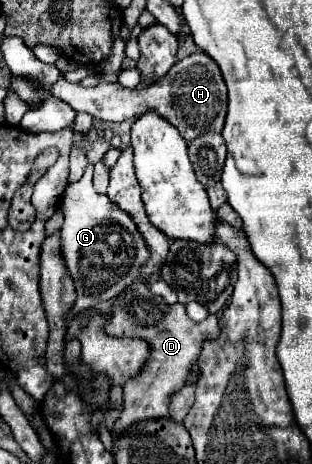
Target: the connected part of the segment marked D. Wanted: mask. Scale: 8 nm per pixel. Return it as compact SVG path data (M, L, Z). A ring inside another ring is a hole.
M135 281L115 297L115 305L109 313L105 329L109 335L143 339L151 347L151 355L147 357L139 375L131 377L123 387L125 409L113 429L113 437L119 437L125 427L137 421L169 417L169 397L185 385L191 365L199 359L203 341L219 337L219 319L209 315L205 321L195 323L187 317L183 305L167 305L163 297L149 291L149 285Z

